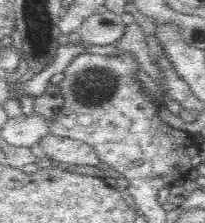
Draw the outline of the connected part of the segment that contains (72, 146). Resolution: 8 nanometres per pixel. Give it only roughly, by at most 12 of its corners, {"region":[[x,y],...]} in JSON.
{"region":[[48,132],[38,143],[56,163],[96,167],[101,161],[83,141]]}

